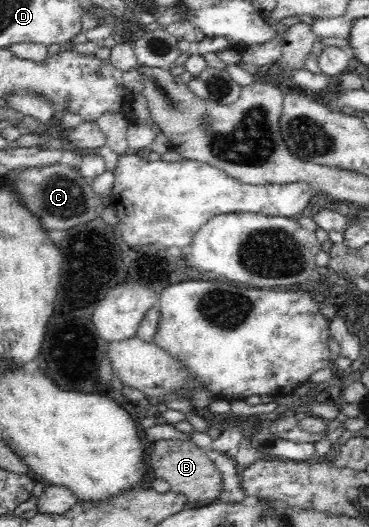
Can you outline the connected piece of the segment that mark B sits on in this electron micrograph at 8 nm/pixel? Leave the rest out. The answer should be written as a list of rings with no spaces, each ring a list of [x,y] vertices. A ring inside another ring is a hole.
[[[184,438],[162,439],[155,441],[154,449],[150,452],[149,467],[154,478],[164,479],[170,484],[170,491],[178,493],[185,498],[186,505],[190,508],[199,508],[217,502],[222,492],[223,477],[207,456],[208,448],[202,448],[191,440]]]

